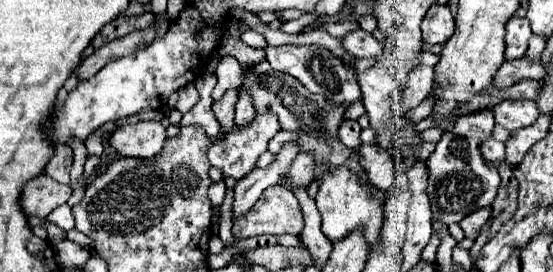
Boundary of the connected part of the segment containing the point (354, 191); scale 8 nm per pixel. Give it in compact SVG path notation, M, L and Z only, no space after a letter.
M340 169L336 171L336 175L328 175L328 179L320 179L316 207L322 215L322 231L332 243L348 237L360 225L364 231L364 239L368 241L368 253L382 249L380 229L384 223L384 211L380 203L370 195L370 191L366 187L360 187L360 183L356 183L356 175L352 175L352 171Z

